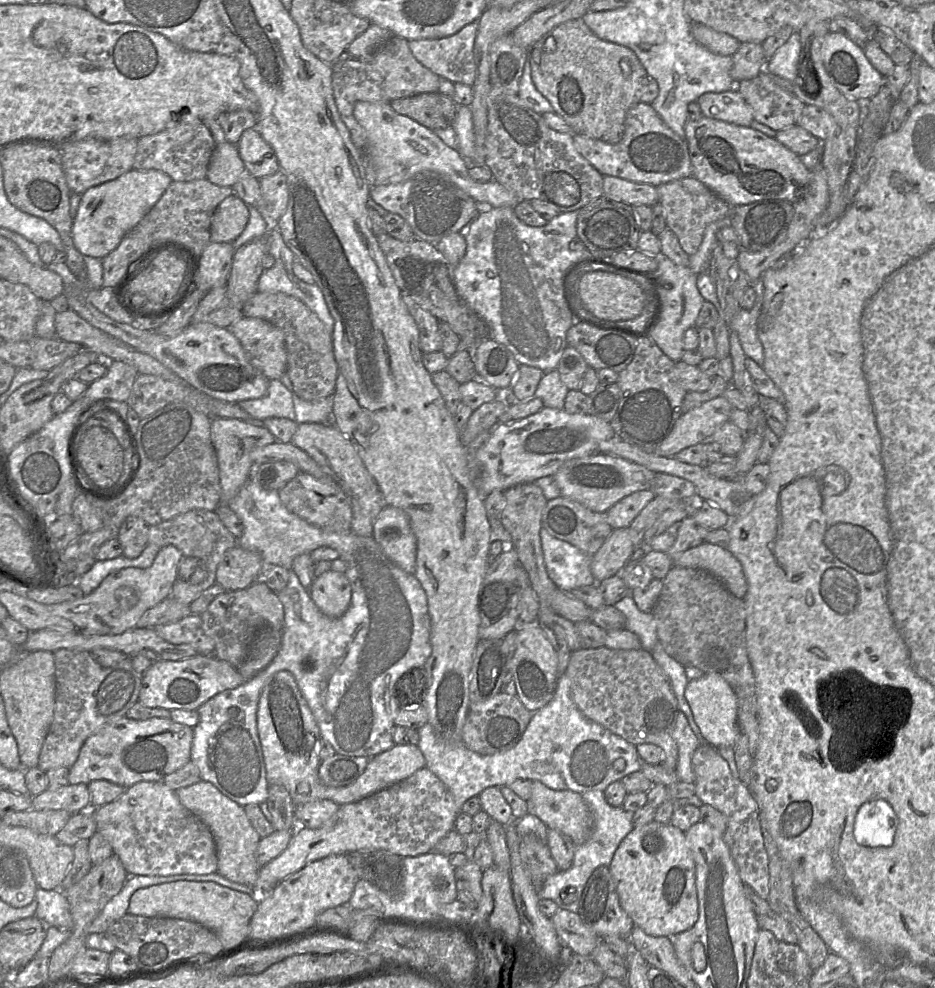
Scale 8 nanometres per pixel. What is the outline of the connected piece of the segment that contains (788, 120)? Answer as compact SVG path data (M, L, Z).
M768 71L737 83L736 89L750 106L754 120L776 132L797 125L805 106L791 90L777 85Z

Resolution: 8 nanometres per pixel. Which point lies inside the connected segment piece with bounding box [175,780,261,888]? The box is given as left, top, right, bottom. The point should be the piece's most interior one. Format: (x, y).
(236, 840)

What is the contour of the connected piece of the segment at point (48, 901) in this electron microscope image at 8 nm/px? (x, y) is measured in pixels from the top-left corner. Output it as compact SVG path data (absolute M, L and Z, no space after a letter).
M37 888L35 899L38 902L34 917L39 919L47 928L55 927L70 931L73 921L70 914L67 897L56 890Z

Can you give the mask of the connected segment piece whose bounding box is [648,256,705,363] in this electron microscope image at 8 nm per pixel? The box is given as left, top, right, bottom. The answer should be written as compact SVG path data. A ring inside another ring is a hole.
M659 256L657 270L649 271L653 276L660 312L648 336L654 340L665 355L676 363L681 361L684 352L684 333L687 329L695 326L696 318L705 301L697 287L698 274L694 273L689 266L678 266L664 256Z

